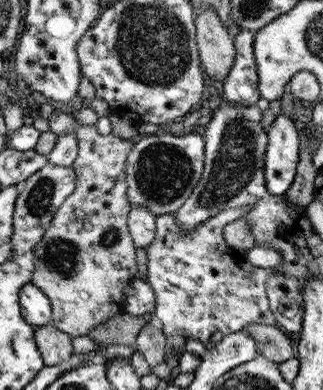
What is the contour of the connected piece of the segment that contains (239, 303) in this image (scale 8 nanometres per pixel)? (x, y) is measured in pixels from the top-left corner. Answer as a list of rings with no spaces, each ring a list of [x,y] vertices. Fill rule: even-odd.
[[[244,207],[226,209],[189,231],[183,229],[175,213],[155,217],[155,237],[146,250],[147,281],[156,295],[156,306],[151,316],[158,322],[160,330],[167,338],[168,351],[175,354],[184,352],[185,336],[196,338],[203,342],[207,349],[211,349],[229,334],[244,330],[248,324],[277,325],[265,287],[270,275],[276,275],[276,272],[272,272],[270,268],[256,268],[256,274],[244,274],[240,260],[244,256],[238,254],[236,249],[228,248],[226,225],[242,218],[247,212],[249,210]]]

